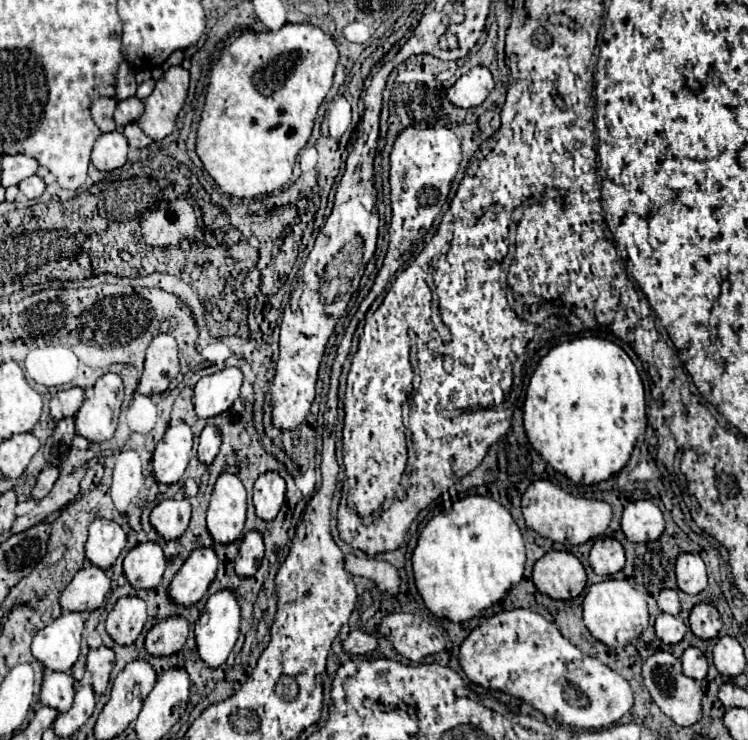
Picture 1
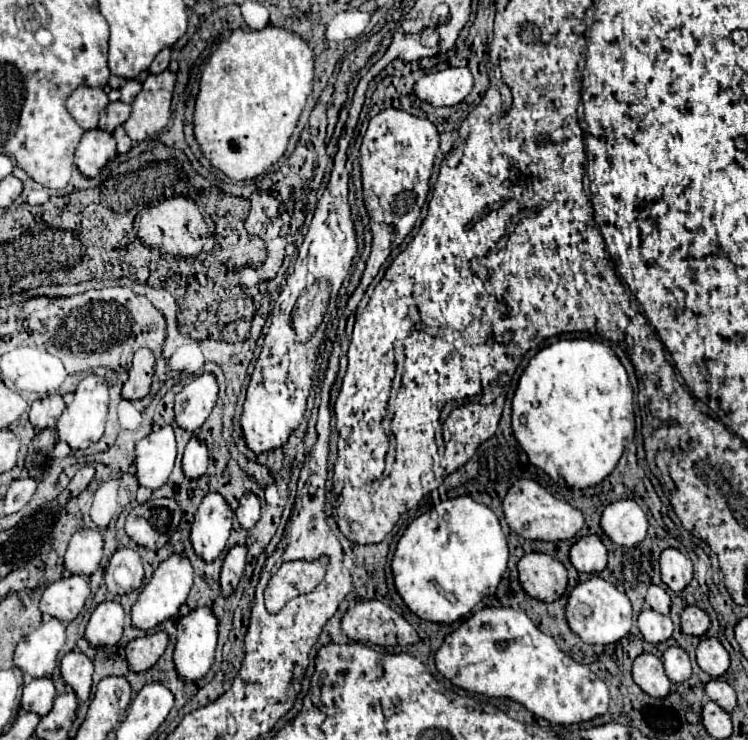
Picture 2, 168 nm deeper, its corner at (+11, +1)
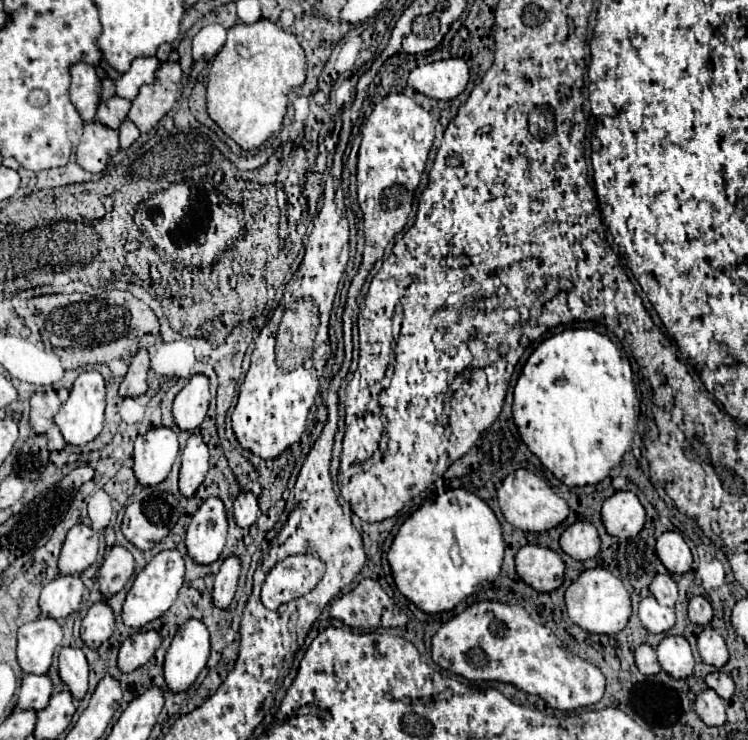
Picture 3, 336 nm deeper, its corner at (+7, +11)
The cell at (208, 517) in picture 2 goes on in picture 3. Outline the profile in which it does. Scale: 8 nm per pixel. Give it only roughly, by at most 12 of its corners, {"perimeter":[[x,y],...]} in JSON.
{"perimeter":[[219,498],[195,512],[185,546],[193,562],[213,564],[227,540]]}

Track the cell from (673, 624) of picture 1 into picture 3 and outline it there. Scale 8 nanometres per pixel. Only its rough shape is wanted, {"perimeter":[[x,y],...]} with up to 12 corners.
{"perimeter":[[653,596],[639,604],[639,618],[649,632],[667,632],[675,610]]}

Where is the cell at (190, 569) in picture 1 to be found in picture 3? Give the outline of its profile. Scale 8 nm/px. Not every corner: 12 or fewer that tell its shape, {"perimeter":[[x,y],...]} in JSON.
{"perimeter":[[177,550],[159,552],[133,580],[123,624],[163,616],[183,586]]}

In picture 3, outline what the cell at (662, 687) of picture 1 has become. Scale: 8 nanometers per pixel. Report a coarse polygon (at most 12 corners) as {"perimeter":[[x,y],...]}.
{"perimeter":[[649,644],[635,648],[635,664],[645,676],[661,672]]}

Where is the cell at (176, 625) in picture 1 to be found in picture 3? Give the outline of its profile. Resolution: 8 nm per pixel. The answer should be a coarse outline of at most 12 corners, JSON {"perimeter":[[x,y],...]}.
{"perimeter":[[155,630],[129,636],[119,648],[121,672],[137,670],[161,646]]}

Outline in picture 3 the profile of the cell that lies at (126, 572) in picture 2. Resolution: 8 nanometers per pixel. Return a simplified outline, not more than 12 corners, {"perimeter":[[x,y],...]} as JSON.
{"perimeter":[[113,546],[97,572],[99,592],[117,594],[131,578],[135,560]]}

